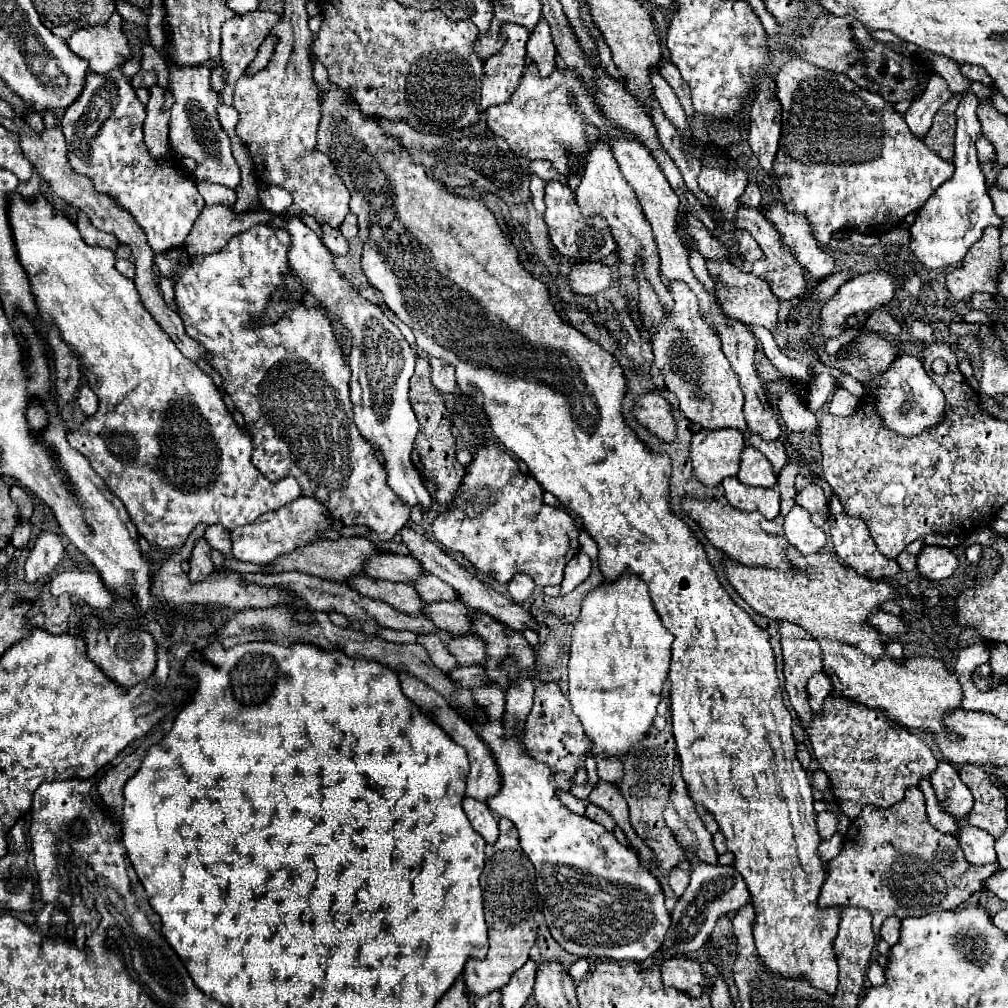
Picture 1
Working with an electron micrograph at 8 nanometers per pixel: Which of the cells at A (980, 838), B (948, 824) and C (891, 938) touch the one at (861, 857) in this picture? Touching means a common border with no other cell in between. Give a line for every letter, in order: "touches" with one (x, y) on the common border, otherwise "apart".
A: touches (968, 860)
B: touches (932, 824)
C: touches (884, 921)

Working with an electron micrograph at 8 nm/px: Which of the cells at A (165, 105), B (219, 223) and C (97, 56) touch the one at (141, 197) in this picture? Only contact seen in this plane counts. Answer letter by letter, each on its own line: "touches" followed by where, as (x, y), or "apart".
A: touches (144, 140)
B: touches (192, 225)
C: touches (105, 73)

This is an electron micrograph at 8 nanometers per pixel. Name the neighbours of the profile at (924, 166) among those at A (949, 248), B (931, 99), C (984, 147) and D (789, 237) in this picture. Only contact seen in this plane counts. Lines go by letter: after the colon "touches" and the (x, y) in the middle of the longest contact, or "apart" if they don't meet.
A: touches (939, 185)
B: touches (909, 128)
C: apart
D: touches (808, 221)

